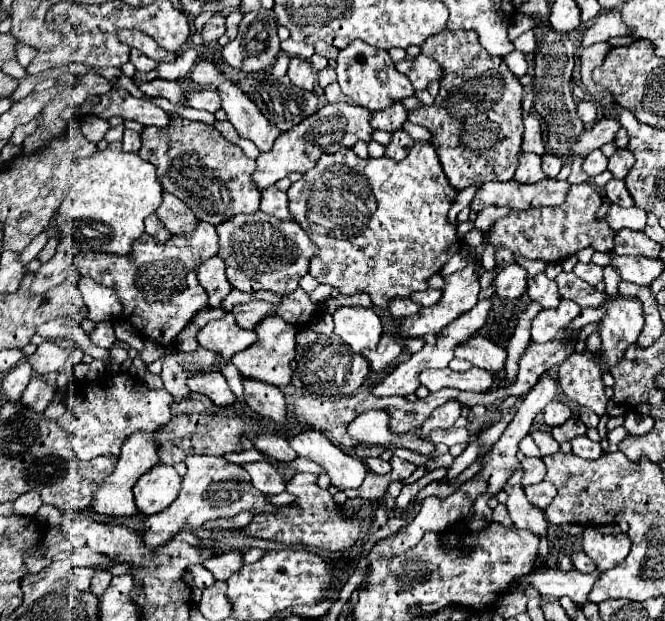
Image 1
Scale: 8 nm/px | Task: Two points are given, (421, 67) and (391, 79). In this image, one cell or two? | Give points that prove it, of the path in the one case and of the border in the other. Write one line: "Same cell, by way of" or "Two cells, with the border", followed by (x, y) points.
Two cells, with the border (395, 62), (395, 68), (401, 74), (407, 75), (407, 78), (411, 81), (411, 84), (414, 86), (414, 89), (416, 91)

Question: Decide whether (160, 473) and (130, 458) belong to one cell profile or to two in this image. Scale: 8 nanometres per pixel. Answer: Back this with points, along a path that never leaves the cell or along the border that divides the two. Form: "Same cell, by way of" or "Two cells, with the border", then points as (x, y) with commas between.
Two cells, with the border (138, 511), (132, 487), (135, 486), (137, 480), (143, 474), (151, 470), (155, 464), (160, 463)

